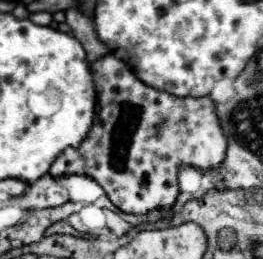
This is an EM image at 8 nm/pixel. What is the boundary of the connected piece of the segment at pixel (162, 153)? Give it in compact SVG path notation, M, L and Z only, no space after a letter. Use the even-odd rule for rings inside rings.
M106 55L90 65L100 103L100 117L94 121L88 137L78 149L68 147L50 167L52 177L66 177L68 173L92 177L108 195L108 199L124 213L146 215L150 211L168 211L174 207L180 167L196 167L200 171L220 167L228 151L228 139L220 129L216 105L212 97L172 97L170 93L144 85L130 69L114 55Z

